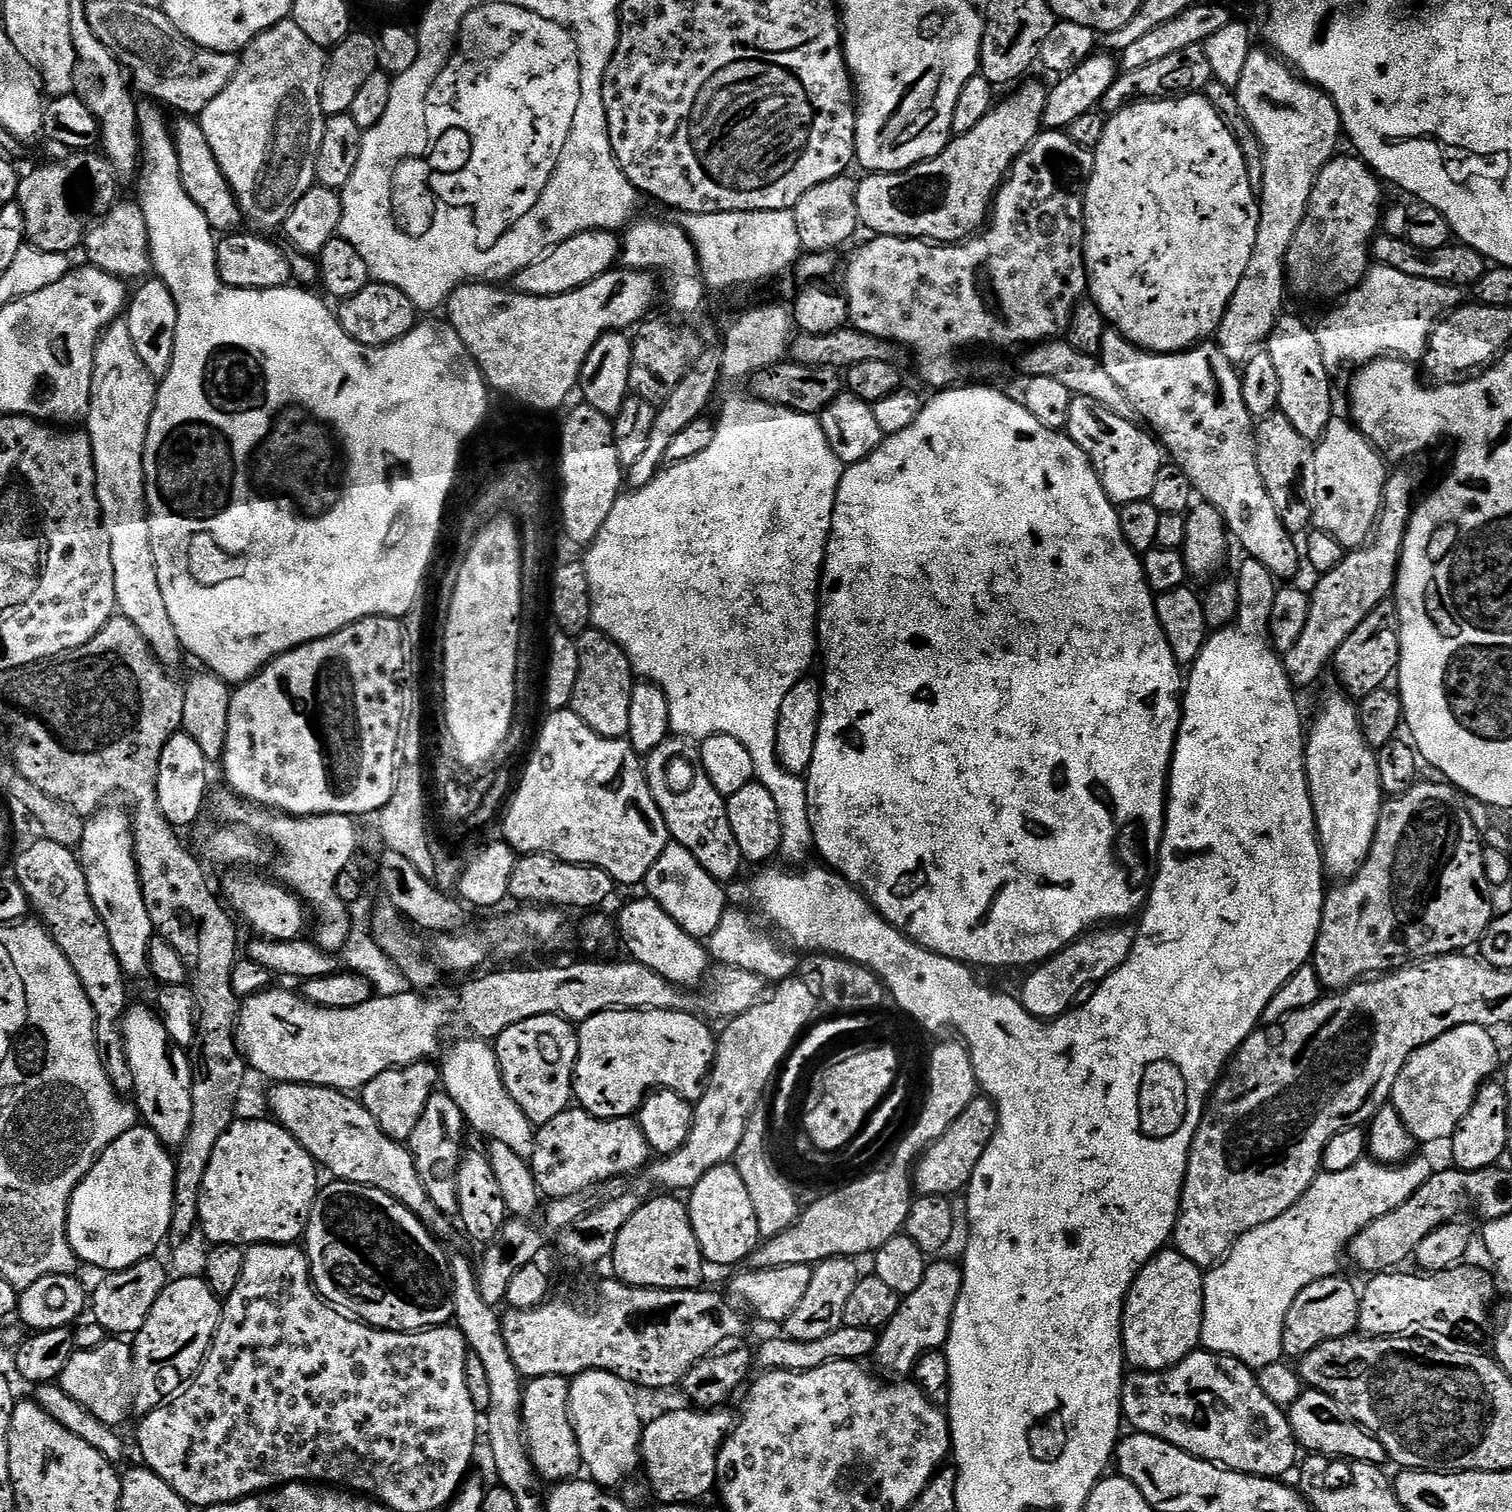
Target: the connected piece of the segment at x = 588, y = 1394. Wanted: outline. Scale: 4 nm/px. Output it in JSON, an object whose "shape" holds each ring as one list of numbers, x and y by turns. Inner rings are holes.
{"shape":[[599,1370,583,1372,571,1381,568,1389,568,1416,578,1438,580,1459,586,1472,588,1468,587,1475,604,1490,616,1490,612,1488,626,1483,642,1464,642,1419,632,1392,614,1373]]}

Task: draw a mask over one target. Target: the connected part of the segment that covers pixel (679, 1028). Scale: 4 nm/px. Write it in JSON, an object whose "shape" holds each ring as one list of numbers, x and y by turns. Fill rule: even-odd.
{"shape":[[599,1012,579,1025,580,1053,574,1073,574,1100,599,1120,623,1120,639,1113,644,1097,653,1090,677,1092,683,1100,702,1098,708,1073,716,1060,717,1037,701,1017,690,1012]]}

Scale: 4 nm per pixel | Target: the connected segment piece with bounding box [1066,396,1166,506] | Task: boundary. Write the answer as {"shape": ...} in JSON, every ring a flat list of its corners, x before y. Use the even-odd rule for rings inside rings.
{"shape":[[1081,396,1075,397,1070,406,1066,435,1084,451,1108,499,1117,506,1151,500,1158,470,1166,464,1165,453,1156,437,1134,425,1132,420,1118,418,1100,404]]}

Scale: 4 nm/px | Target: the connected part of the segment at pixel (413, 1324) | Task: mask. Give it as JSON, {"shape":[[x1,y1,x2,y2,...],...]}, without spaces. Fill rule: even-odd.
{"shape":[[328,1183,317,1191,302,1237,316,1291,329,1305,371,1327,387,1328,390,1332,418,1332,451,1321,454,1313,449,1255,440,1249,441,1241,410,1209,399,1204,390,1194,364,1184]]}

